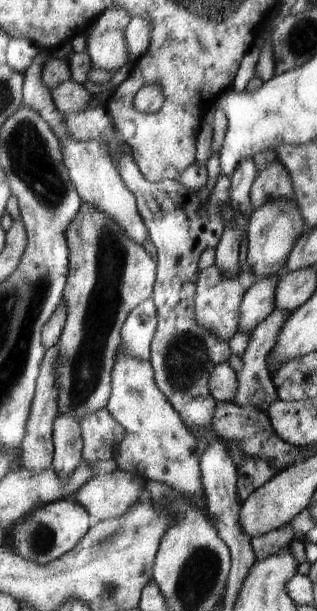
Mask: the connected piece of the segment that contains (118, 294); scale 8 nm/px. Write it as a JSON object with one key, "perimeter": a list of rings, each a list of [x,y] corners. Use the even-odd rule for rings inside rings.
{"perimeter":[[[83,204],[80,215],[68,230],[68,242],[71,248],[71,276],[68,278],[68,287],[64,303],[68,306],[68,321],[66,330],[62,334],[60,352],[63,356],[58,362],[60,374],[60,412],[74,414],[80,422],[84,418],[102,412],[108,408],[113,394],[113,372],[117,357],[122,345],[122,332],[128,318],[140,304],[151,300],[155,296],[155,287],[159,275],[159,261],[152,256],[145,246],[136,244],[122,228],[118,220],[112,220],[106,212],[92,204]]]}

